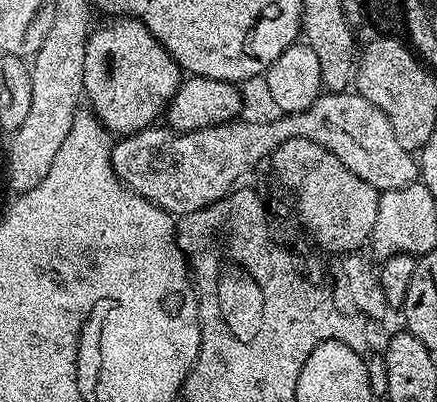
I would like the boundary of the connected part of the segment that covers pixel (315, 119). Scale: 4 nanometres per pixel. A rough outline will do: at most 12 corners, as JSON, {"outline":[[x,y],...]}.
{"outline":[[356,90],[307,110],[112,145],[126,188],[180,218],[225,199],[291,138],[378,193],[419,176]]}

